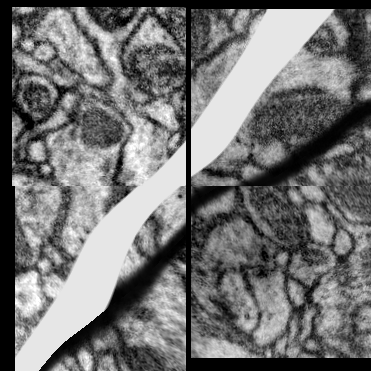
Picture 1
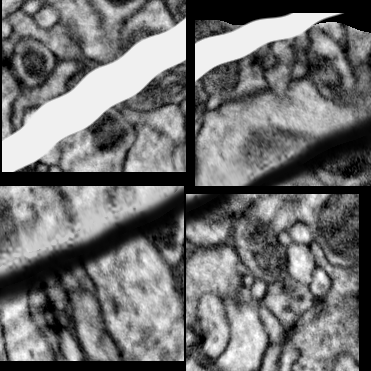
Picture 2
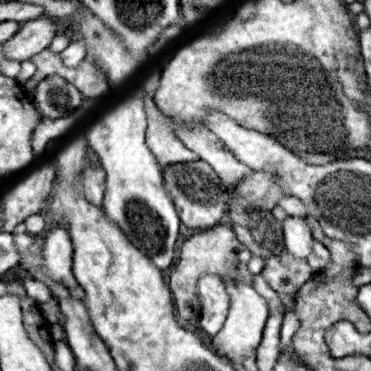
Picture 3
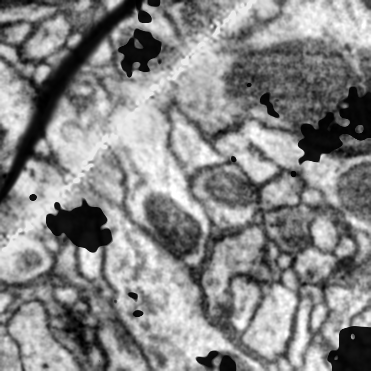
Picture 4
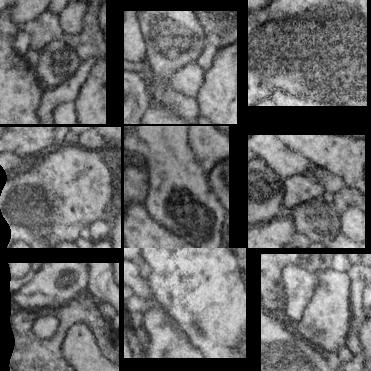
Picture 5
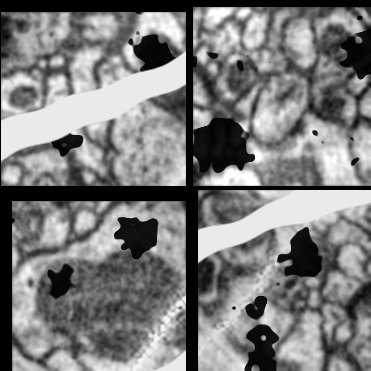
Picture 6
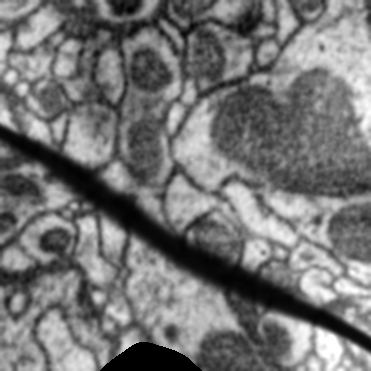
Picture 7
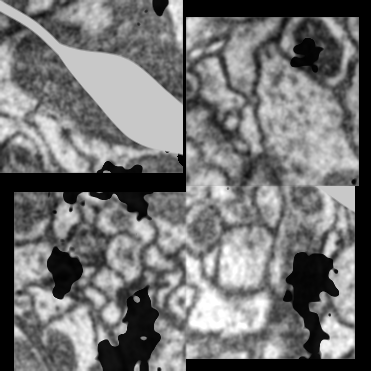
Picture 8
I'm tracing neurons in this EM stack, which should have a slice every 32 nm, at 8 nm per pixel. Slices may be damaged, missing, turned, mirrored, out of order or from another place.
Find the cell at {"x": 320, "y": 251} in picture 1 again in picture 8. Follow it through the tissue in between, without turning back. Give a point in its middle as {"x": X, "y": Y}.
{"x": 110, "y": 282}

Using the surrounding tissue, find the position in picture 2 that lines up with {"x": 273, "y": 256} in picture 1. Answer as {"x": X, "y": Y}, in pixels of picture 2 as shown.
{"x": 250, "y": 283}

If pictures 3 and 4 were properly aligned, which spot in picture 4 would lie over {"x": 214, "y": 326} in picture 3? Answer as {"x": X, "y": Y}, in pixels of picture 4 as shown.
{"x": 243, "y": 322}

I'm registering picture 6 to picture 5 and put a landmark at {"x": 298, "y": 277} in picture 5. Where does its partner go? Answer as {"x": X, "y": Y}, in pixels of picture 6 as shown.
{"x": 272, "y": 313}

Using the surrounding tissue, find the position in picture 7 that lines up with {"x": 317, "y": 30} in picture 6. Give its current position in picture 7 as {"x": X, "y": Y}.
{"x": 126, "y": 54}

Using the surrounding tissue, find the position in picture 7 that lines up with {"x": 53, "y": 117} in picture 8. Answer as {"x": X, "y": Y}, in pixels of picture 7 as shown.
{"x": 250, "y": 189}

